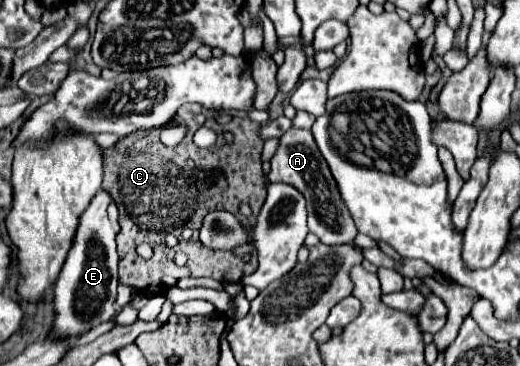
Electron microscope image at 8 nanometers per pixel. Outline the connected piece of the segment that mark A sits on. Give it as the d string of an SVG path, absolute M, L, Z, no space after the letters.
M294 127L288 129L288 133L284 133L280 137L278 149L276 149L274 157L270 159L270 165L272 165L272 171L270 171L268 179L272 183L276 183L276 181L290 183L296 189L300 189L304 193L304 197L308 199L308 229L310 229L310 233L314 233L320 239L320 243L324 243L324 245L352 243L358 229L340 199L336 181L332 179L330 169L326 165L324 157L320 155L310 131L294 129Z

